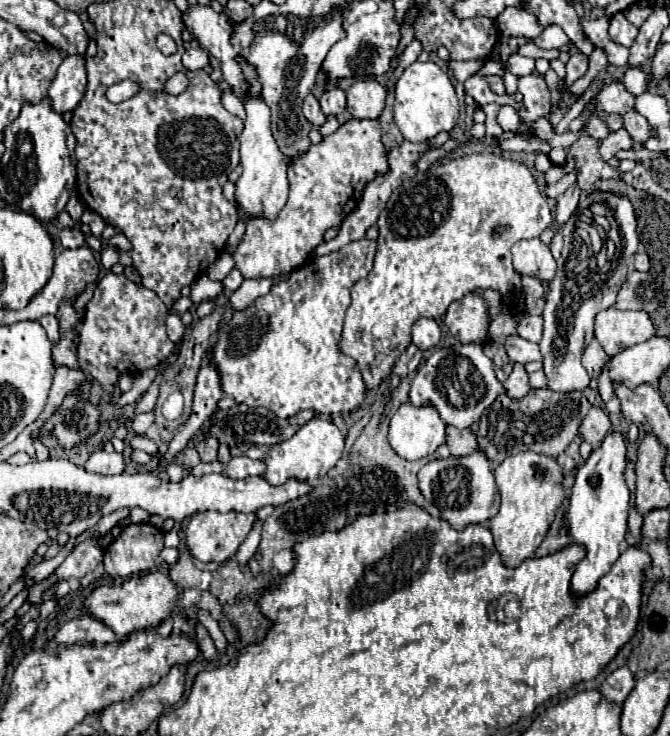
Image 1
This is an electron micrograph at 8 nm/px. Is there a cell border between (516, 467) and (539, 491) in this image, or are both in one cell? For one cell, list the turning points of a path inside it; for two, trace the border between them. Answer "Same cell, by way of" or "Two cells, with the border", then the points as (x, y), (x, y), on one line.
Same cell, by way of (527, 478)

